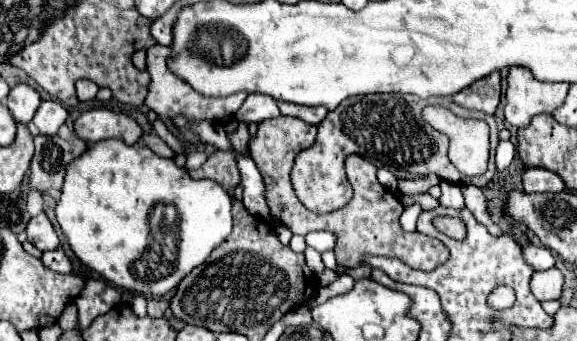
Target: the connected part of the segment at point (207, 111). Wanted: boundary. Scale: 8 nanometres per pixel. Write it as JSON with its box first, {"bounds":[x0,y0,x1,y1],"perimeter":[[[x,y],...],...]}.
{"bounds":[144,46,246,120],"perimeter":[[[152,46],[146,50],[148,54],[148,72],[150,72],[150,88],[148,88],[148,96],[144,100],[144,104],[154,110],[158,114],[158,118],[164,118],[164,116],[174,116],[174,114],[186,114],[190,118],[198,118],[198,120],[224,120],[224,118],[230,118],[234,116],[234,112],[242,106],[246,94],[244,92],[238,92],[238,94],[232,94],[232,96],[226,96],[226,98],[206,98],[206,96],[200,96],[198,92],[194,92],[184,80],[180,80],[178,76],[174,76],[168,66],[166,66],[166,58],[170,56],[170,48],[166,46]]]}

